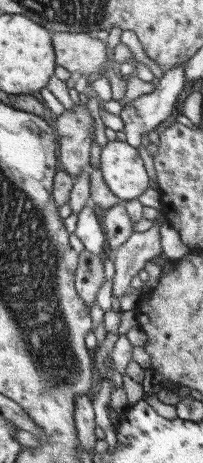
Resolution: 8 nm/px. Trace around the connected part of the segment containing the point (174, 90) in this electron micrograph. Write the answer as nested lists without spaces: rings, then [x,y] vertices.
[[[185,64],[164,72],[160,85],[153,92],[143,94],[124,106],[120,118],[124,122],[124,140],[138,149],[142,136],[155,130],[168,116],[172,116],[176,100],[186,86]]]

